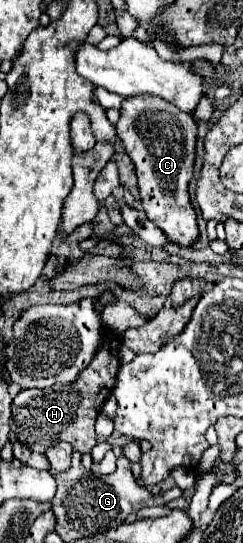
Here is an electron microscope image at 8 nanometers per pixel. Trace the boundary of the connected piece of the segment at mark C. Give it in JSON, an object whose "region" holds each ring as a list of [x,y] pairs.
{"region":[[[156,95],[124,99],[120,121],[116,123],[116,133],[136,167],[140,203],[146,217],[154,221],[170,241],[182,247],[190,247],[198,239],[196,211],[188,193],[190,179],[194,177],[196,131],[198,127],[192,115],[172,107],[172,103],[164,103],[164,99],[156,99]]]}

